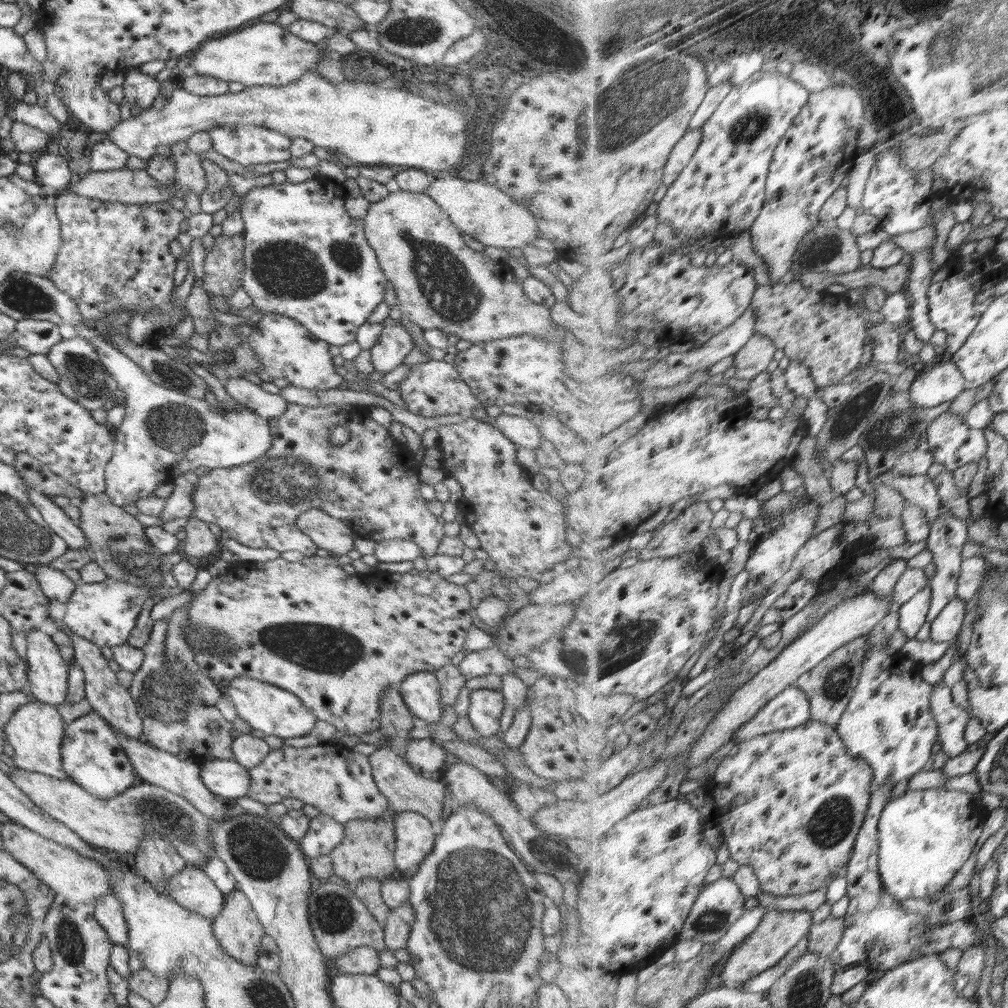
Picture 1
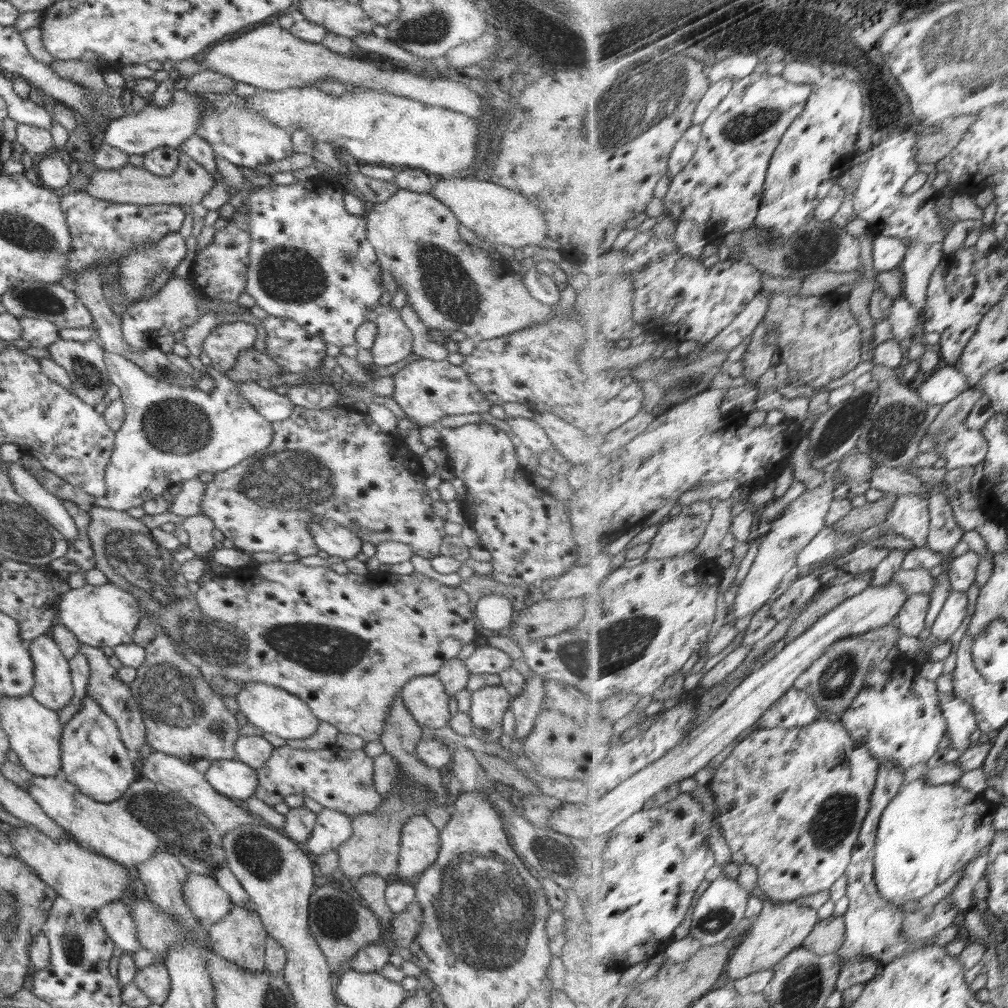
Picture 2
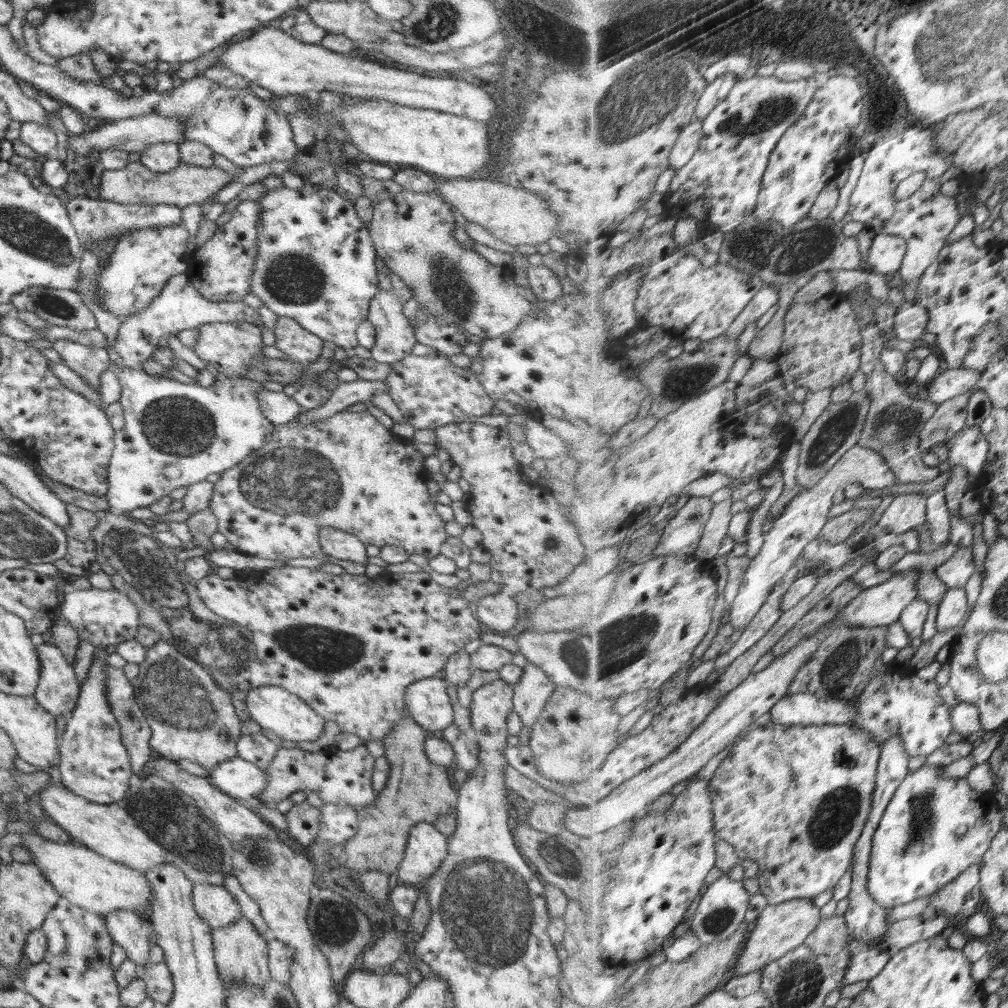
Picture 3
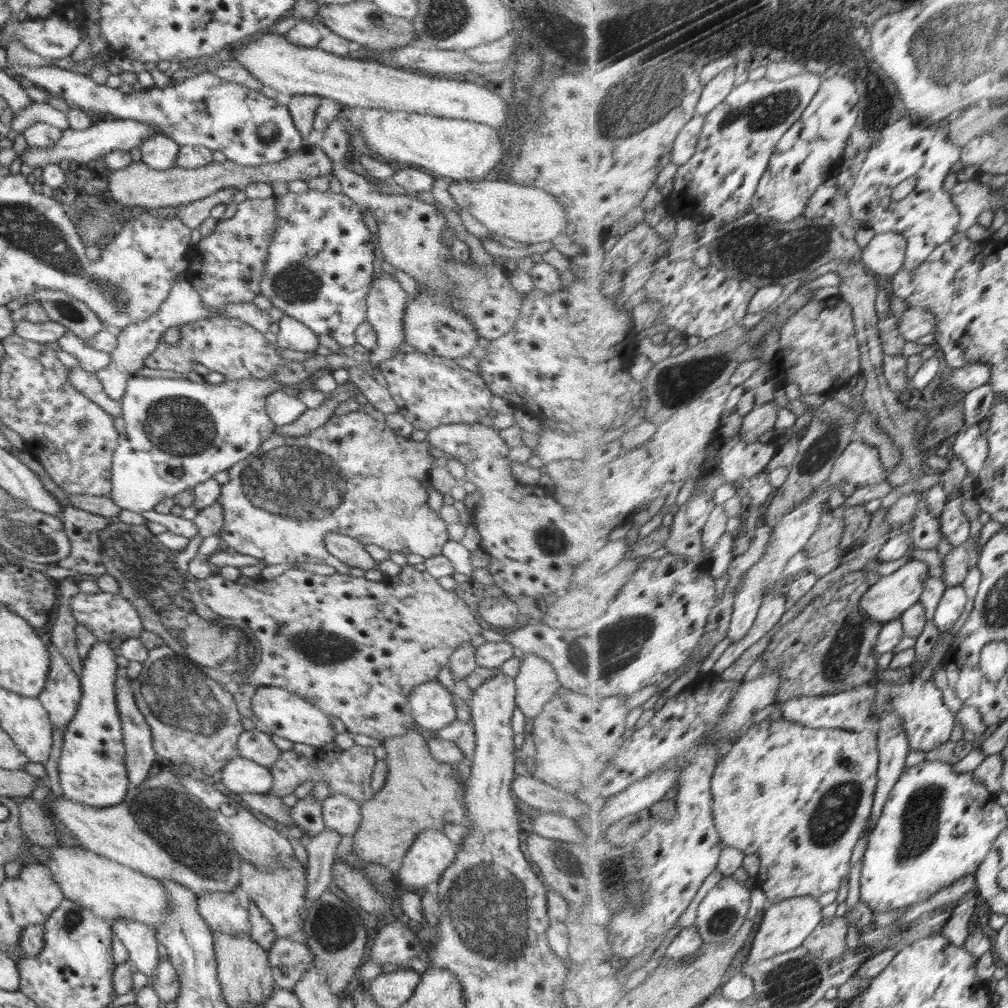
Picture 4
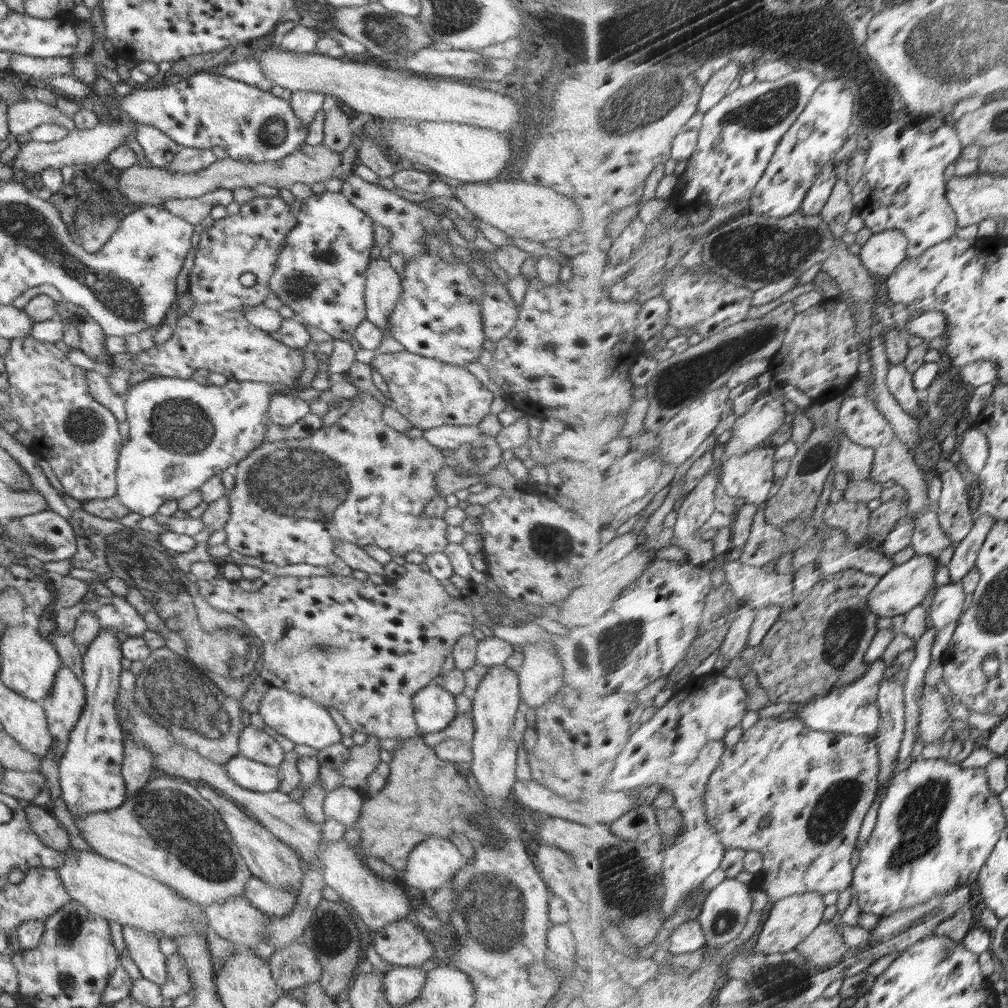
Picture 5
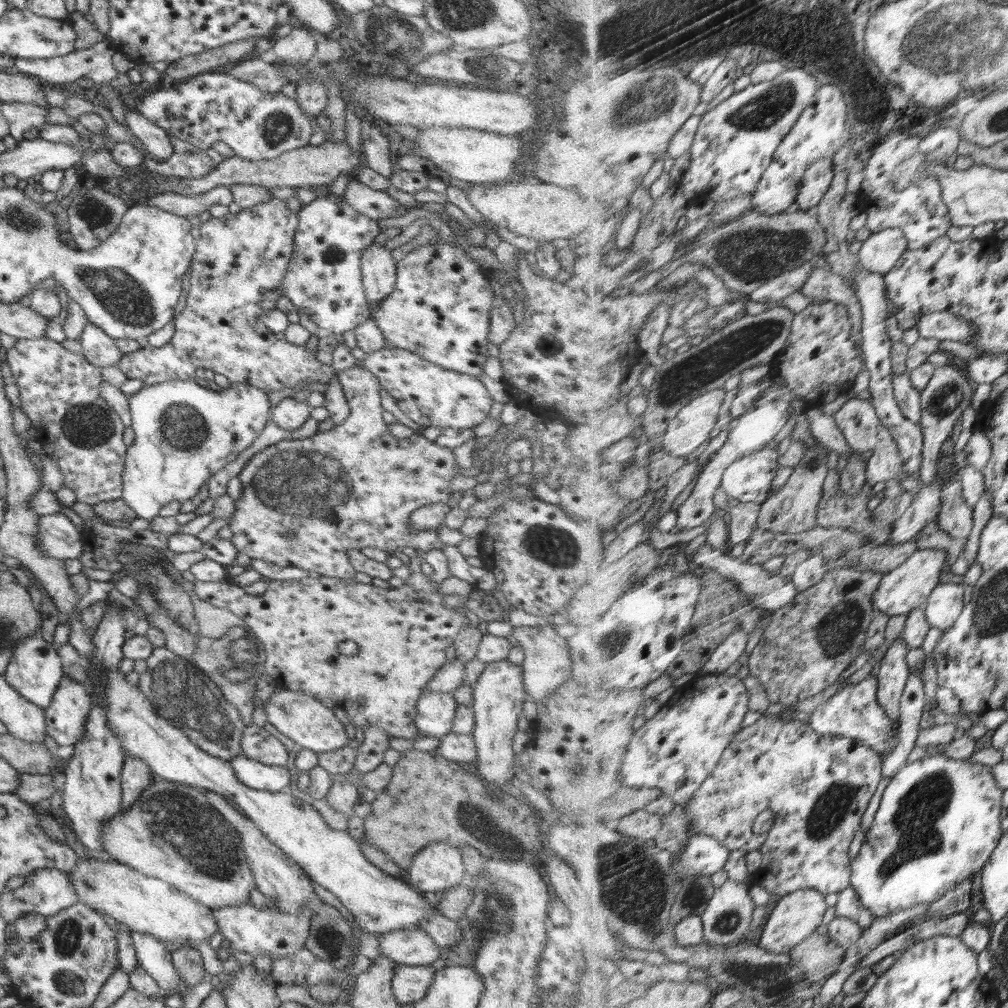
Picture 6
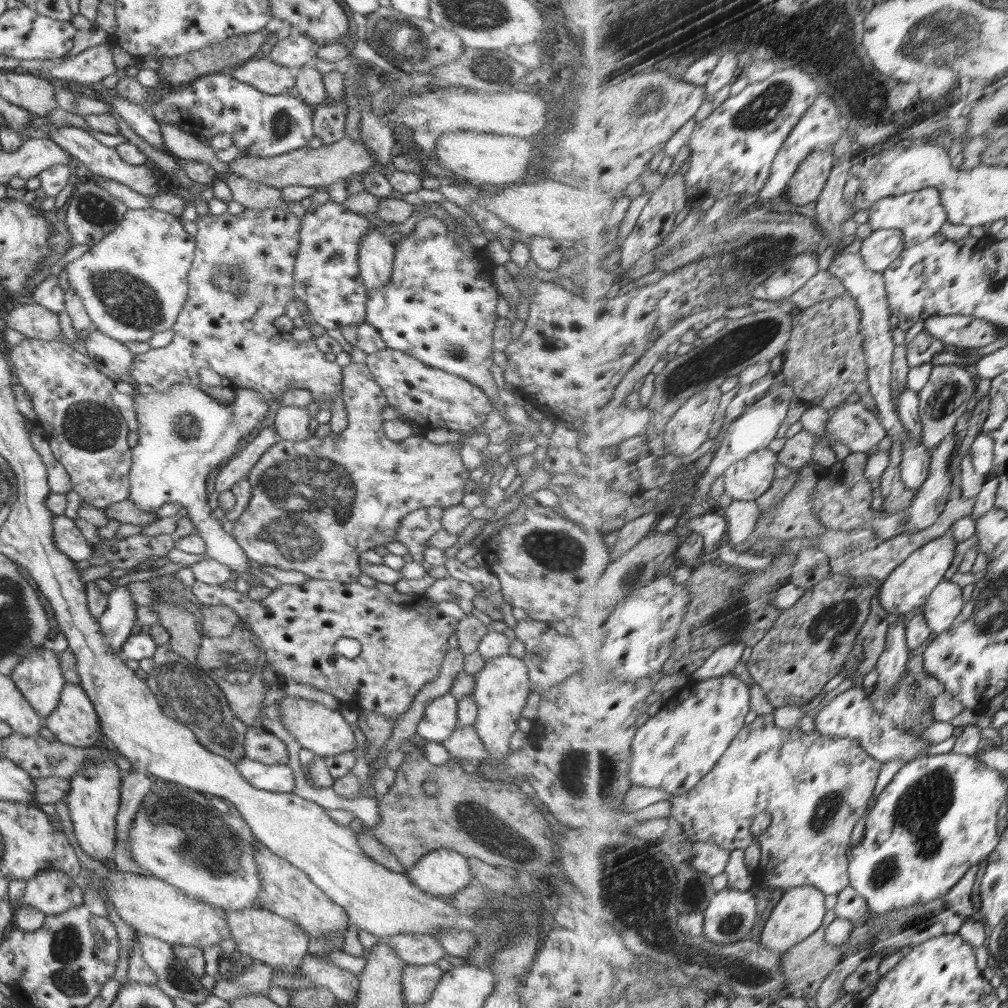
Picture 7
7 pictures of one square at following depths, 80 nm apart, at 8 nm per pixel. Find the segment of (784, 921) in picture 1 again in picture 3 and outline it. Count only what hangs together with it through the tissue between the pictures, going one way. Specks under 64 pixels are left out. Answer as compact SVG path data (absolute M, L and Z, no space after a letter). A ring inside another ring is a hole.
M796 899L782 904L768 904L765 911L758 918L757 926L744 950L742 956L732 969L734 976L746 976L752 972L758 972L770 964L780 961L784 956L796 948L802 947L808 938L818 929L822 923L820 908L813 899Z

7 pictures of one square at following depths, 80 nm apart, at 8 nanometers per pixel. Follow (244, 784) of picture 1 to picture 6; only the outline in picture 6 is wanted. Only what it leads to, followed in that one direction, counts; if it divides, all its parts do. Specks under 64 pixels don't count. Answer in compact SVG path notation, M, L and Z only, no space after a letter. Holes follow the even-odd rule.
M244 755L233 758L229 763L235 775L247 787L268 792L288 790L290 771L285 767L262 764Z

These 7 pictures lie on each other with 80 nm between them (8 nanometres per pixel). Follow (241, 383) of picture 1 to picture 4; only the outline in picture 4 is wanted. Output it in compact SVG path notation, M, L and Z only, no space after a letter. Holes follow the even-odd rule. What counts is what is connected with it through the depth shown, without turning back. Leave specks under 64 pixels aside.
M280 390L267 396L265 409L275 426L294 422L307 409L307 406L298 397Z

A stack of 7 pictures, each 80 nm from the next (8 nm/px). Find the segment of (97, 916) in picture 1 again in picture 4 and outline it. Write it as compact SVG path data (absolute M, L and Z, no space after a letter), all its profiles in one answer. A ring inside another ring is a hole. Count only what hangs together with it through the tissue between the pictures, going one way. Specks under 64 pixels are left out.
M114 919L109 921L112 932L122 942L130 954L128 962L135 971L146 975L148 979L156 975L159 955L155 930L130 919Z

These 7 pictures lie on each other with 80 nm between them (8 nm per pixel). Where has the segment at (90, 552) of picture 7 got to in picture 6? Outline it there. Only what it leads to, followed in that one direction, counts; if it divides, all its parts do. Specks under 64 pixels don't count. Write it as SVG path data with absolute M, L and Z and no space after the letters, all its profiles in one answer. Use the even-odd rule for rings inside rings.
M64 514L40 516L38 520L37 545L43 553L61 561L81 557L81 532Z

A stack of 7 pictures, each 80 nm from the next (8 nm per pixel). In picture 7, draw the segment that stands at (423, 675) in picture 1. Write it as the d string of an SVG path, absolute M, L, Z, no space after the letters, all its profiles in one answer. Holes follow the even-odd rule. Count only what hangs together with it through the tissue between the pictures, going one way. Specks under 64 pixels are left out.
M449 692L431 700L424 709L424 717L417 732L426 740L441 743L458 727L457 698Z

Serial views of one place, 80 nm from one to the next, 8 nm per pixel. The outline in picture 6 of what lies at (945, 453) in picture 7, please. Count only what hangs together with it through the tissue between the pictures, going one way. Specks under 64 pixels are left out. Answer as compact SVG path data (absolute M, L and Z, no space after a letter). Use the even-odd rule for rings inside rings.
M936 476L934 484L924 486L920 491L918 500L895 524L891 540L894 544L908 543L916 539L928 525L938 523L942 513L942 492L944 492L944 480Z

